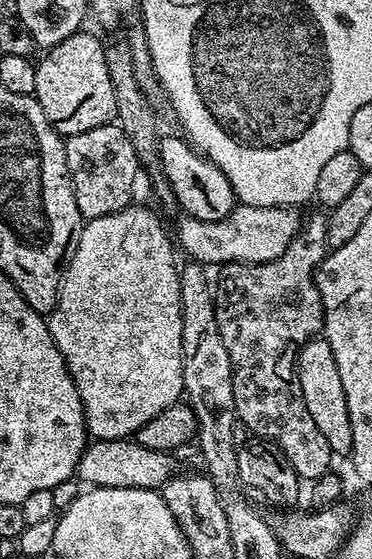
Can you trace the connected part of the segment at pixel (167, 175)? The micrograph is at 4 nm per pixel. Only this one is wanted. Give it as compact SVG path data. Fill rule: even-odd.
M162 136L157 143L159 159L162 161L162 178L169 184L173 197L185 208L188 216L200 221L218 221L235 208L233 188L219 166L202 155L184 136Z

